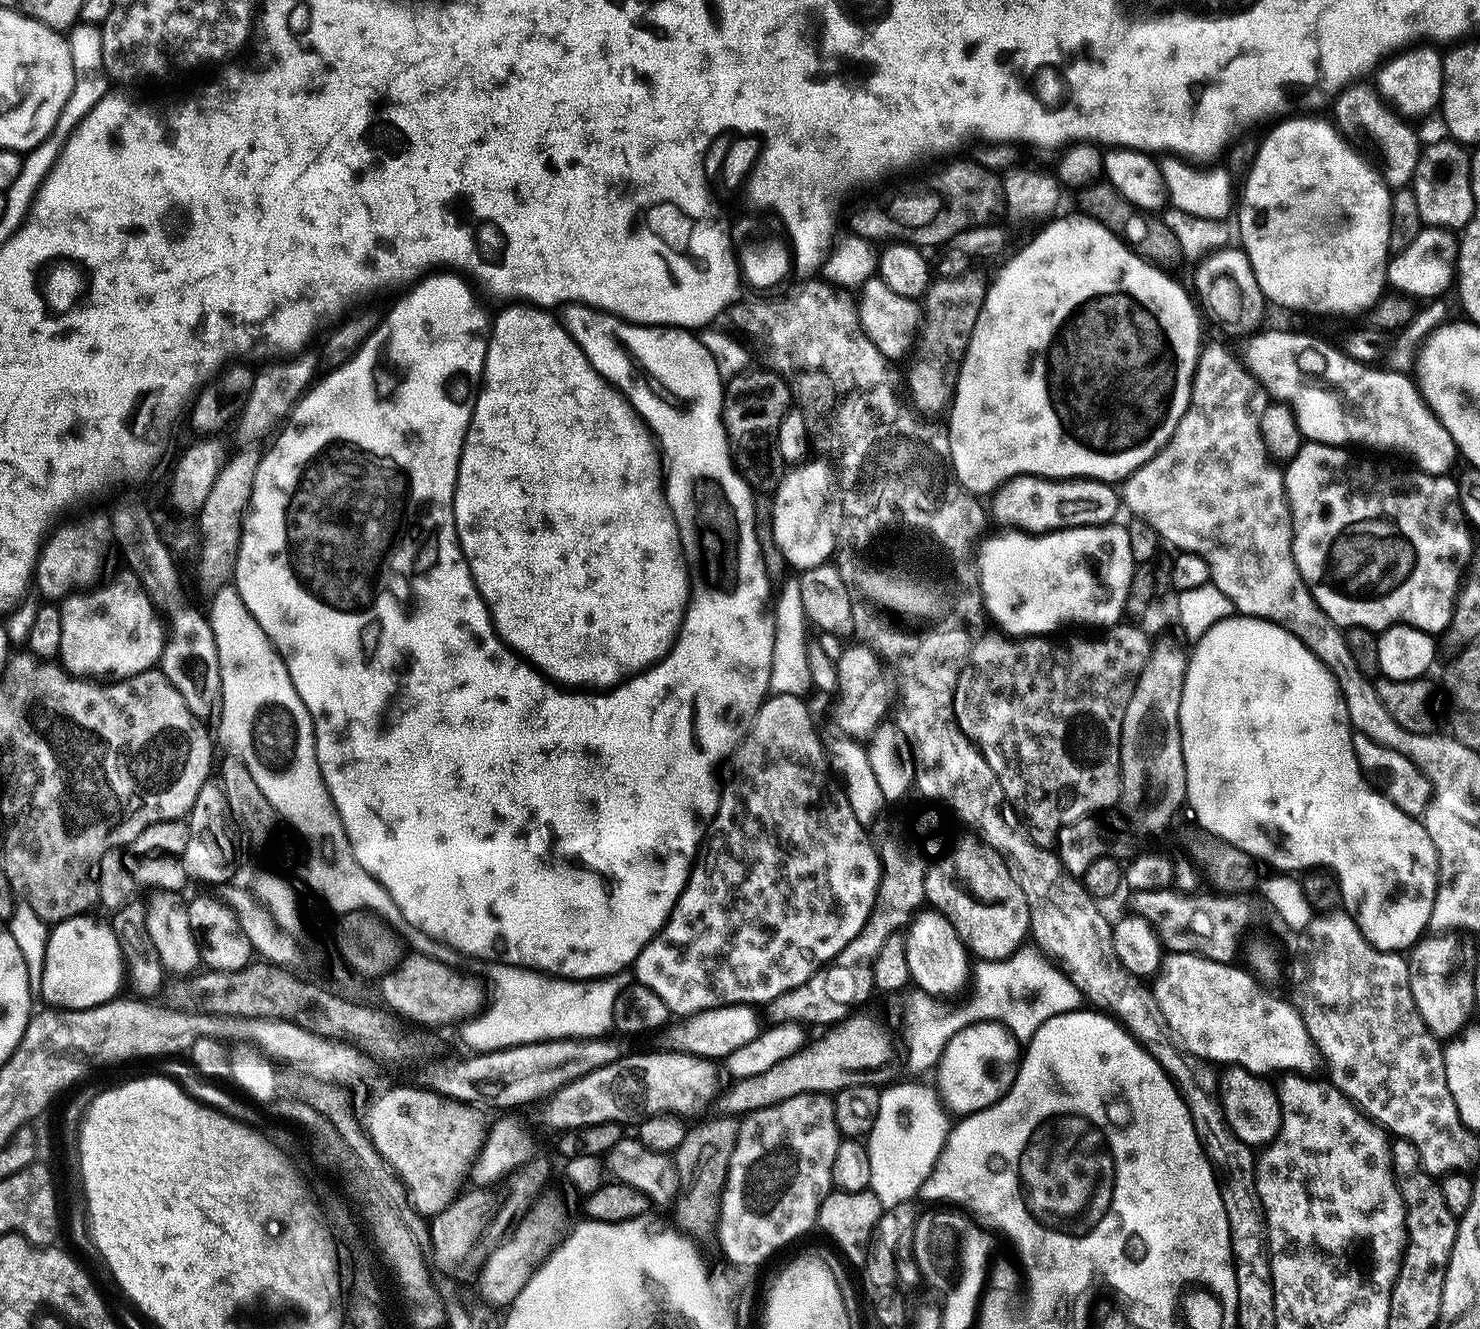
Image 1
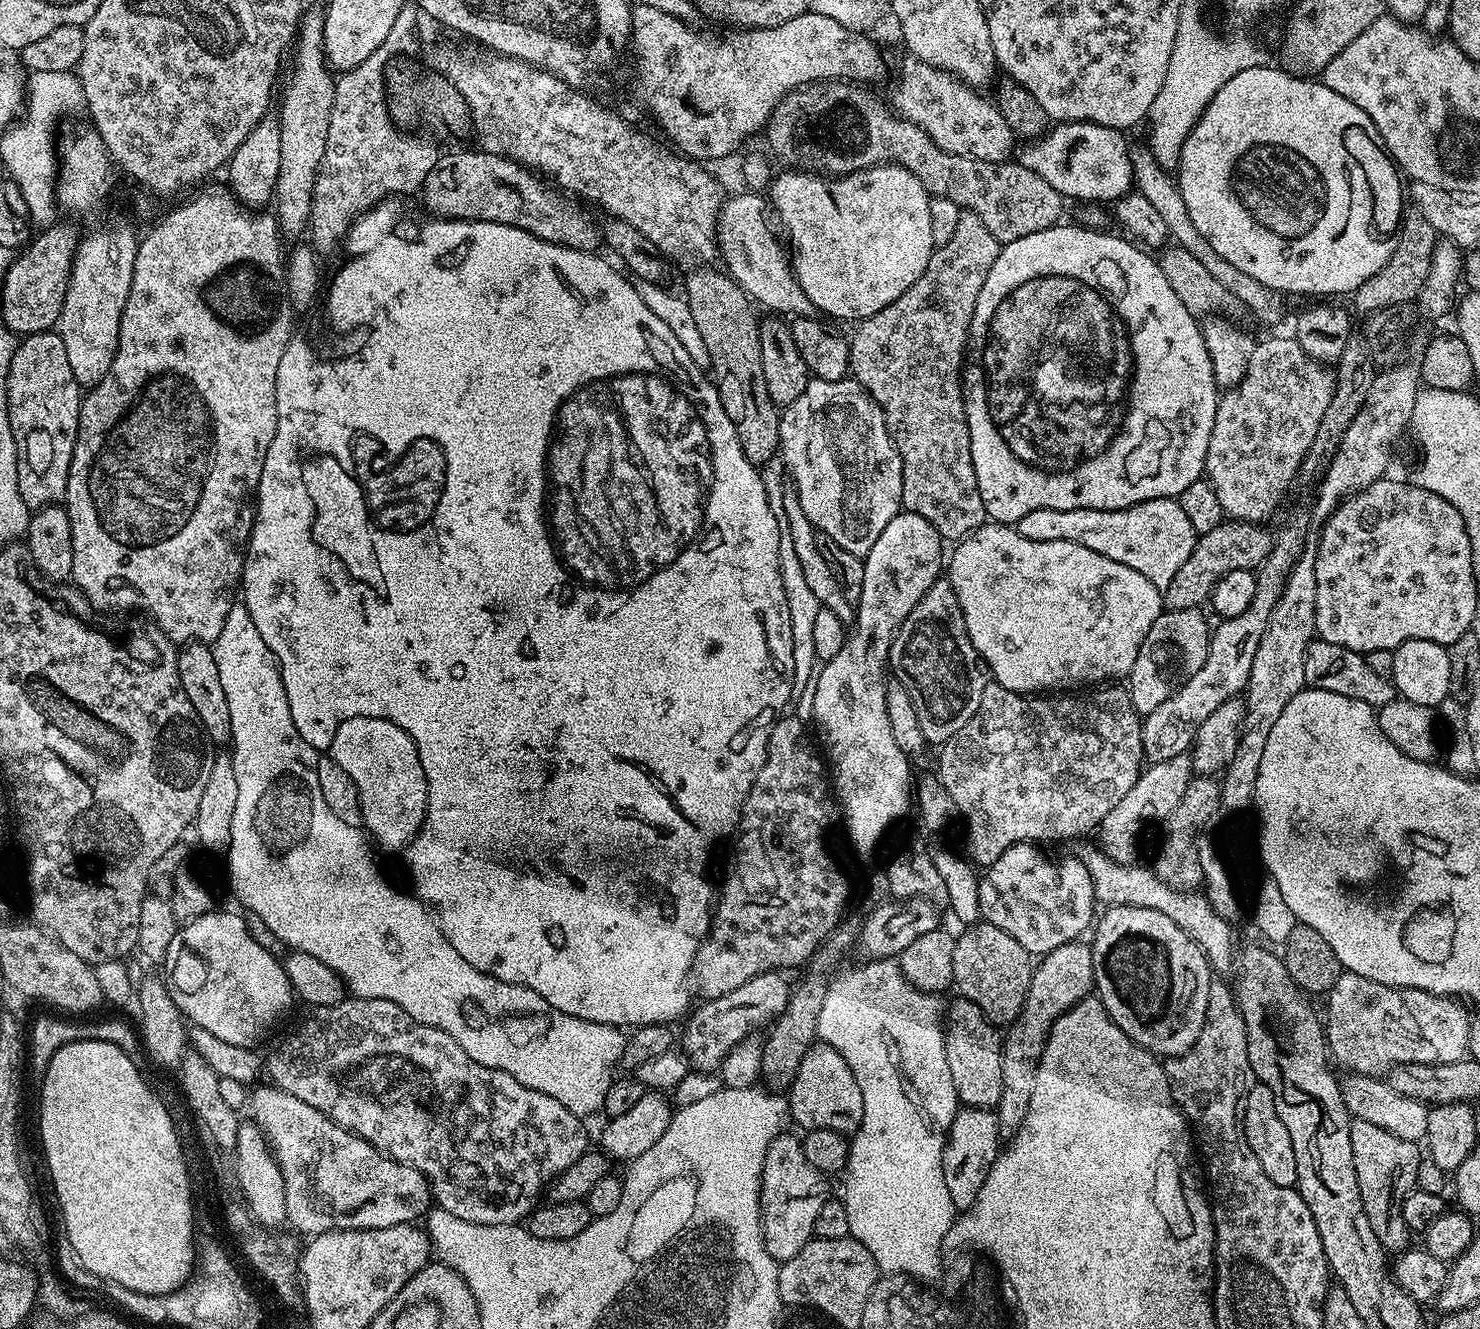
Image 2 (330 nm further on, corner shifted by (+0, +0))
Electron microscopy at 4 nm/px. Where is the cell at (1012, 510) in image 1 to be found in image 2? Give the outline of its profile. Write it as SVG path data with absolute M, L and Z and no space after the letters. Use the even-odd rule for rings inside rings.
M1163 496L1157 500L1143 500L1129 508L1079 508L1078 510L1030 510L1014 525L1022 538L1038 542L1074 542L1110 558L1122 562L1138 574L1145 576L1154 587L1163 590L1194 550L1198 539L1182 510L1179 499Z

